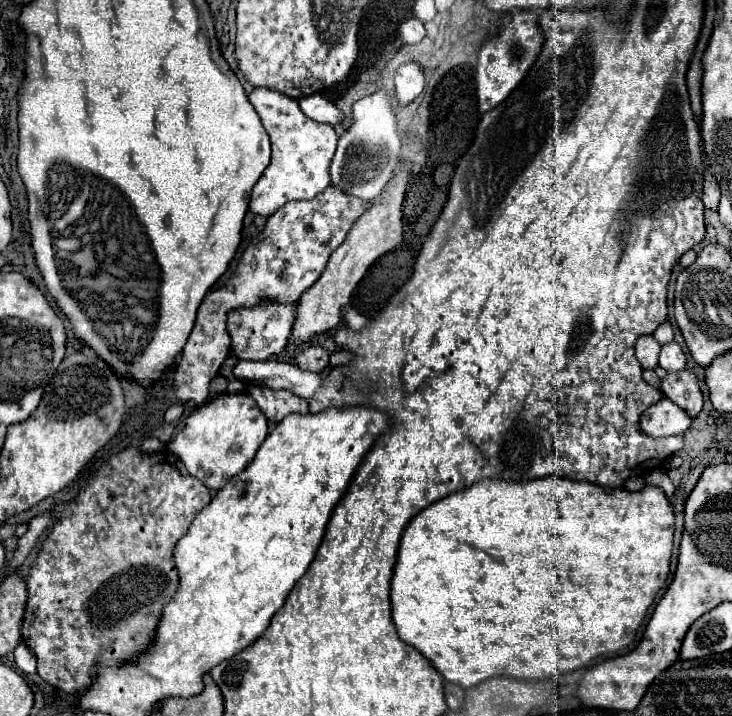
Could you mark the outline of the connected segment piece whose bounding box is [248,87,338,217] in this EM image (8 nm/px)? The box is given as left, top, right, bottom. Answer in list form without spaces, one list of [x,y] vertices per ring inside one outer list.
[[[258,87],[248,97],[254,109],[258,111],[262,125],[272,141],[272,161],[252,189],[248,209],[254,215],[270,217],[284,203],[294,199],[314,199],[330,185],[328,167],[336,151],[338,135],[332,125],[316,123],[310,117],[306,117],[300,111],[298,101],[286,97],[284,93]]]

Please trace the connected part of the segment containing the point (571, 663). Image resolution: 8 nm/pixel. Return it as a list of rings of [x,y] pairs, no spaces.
[[[544,477],[532,483],[484,479],[480,483],[474,483],[470,489],[452,493],[432,503],[408,523],[400,541],[398,561],[392,577],[390,589],[392,619],[400,639],[416,647],[424,657],[430,659],[430,663],[440,671],[440,675],[446,681],[456,683],[462,689],[474,687],[476,683],[482,683],[490,677],[512,677],[526,681],[552,679],[558,673],[582,669],[600,655],[612,655],[632,645],[632,641],[636,639],[636,631],[640,629],[648,613],[648,607],[654,603],[658,591],[664,587],[668,579],[672,547],[674,547],[674,509],[660,487],[646,485],[640,491],[628,491],[622,487],[608,489],[560,477]]]

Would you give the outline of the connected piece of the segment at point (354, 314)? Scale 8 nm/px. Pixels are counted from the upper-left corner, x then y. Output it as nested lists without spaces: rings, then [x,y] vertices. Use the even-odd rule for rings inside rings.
[[[348,307],[348,309],[344,311],[342,321],[346,323],[346,327],[350,327],[350,329],[358,331],[358,329],[362,329],[362,327],[366,325],[366,321],[368,321],[368,319],[366,319],[362,313],[358,313],[354,307]]]

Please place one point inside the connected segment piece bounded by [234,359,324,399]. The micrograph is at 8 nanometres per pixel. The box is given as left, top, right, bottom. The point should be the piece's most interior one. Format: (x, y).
(272, 374)

